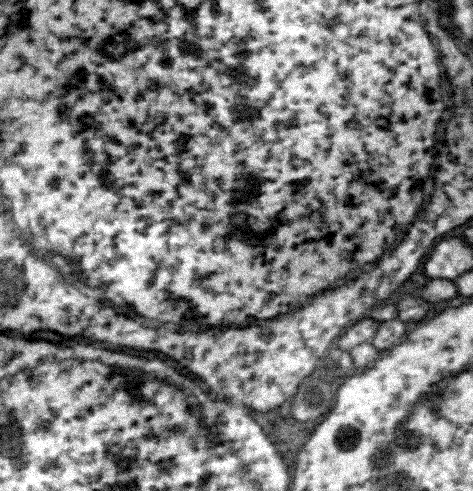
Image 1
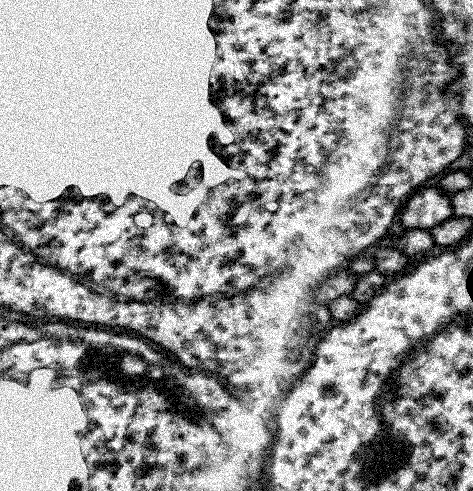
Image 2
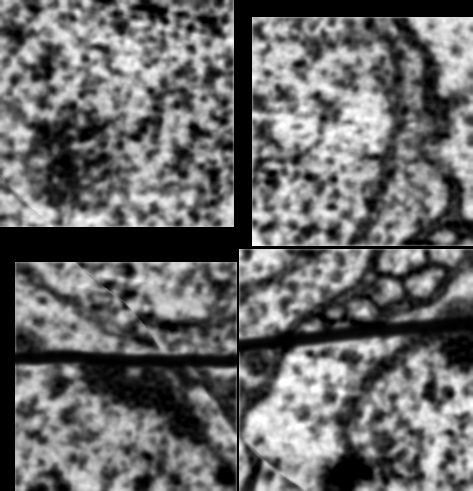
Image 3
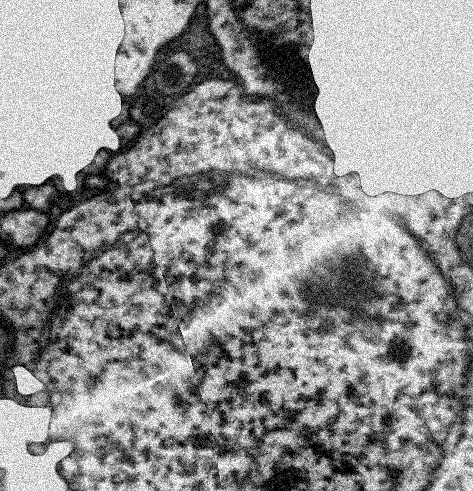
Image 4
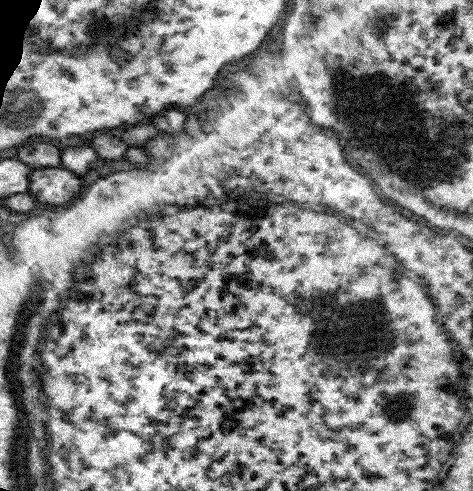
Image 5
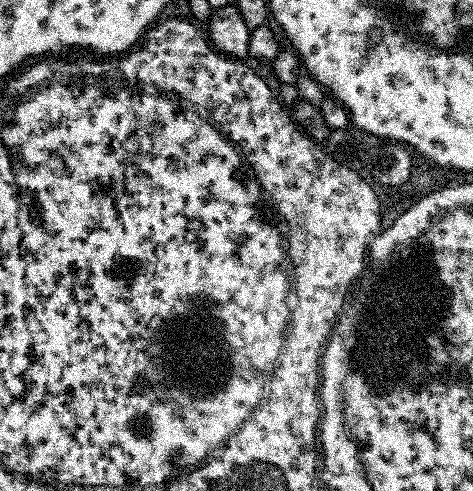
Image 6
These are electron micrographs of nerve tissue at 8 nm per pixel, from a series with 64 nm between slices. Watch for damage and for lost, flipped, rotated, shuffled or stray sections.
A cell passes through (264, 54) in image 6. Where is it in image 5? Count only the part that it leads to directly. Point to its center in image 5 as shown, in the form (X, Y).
(78, 159)

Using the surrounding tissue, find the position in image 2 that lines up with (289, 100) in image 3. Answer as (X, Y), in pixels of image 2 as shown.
(286, 72)

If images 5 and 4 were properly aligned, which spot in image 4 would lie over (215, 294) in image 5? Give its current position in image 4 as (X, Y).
(185, 286)

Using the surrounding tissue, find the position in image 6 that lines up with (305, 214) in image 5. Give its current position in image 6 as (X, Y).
(287, 267)

